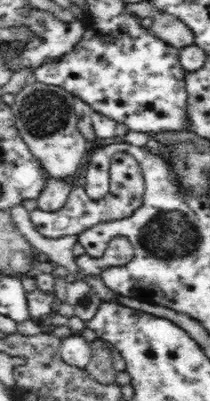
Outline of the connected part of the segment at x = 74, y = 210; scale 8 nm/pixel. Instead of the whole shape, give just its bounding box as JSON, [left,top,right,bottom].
[30,152,145,237]

